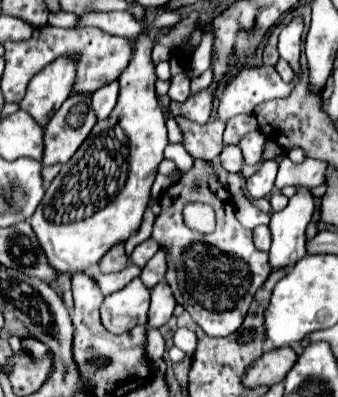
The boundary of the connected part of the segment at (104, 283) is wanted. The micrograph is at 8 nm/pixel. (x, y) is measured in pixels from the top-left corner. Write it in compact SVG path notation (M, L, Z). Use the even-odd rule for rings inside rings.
M129 264L127 268L123 268L121 272L115 272L115 274L95 274L93 276L93 280L97 282L97 286L99 286L99 290L107 296L107 294L113 294L113 292L117 292L119 288L123 288L123 286L127 286L133 278L137 278L139 276L139 268L135 266L135 264Z

